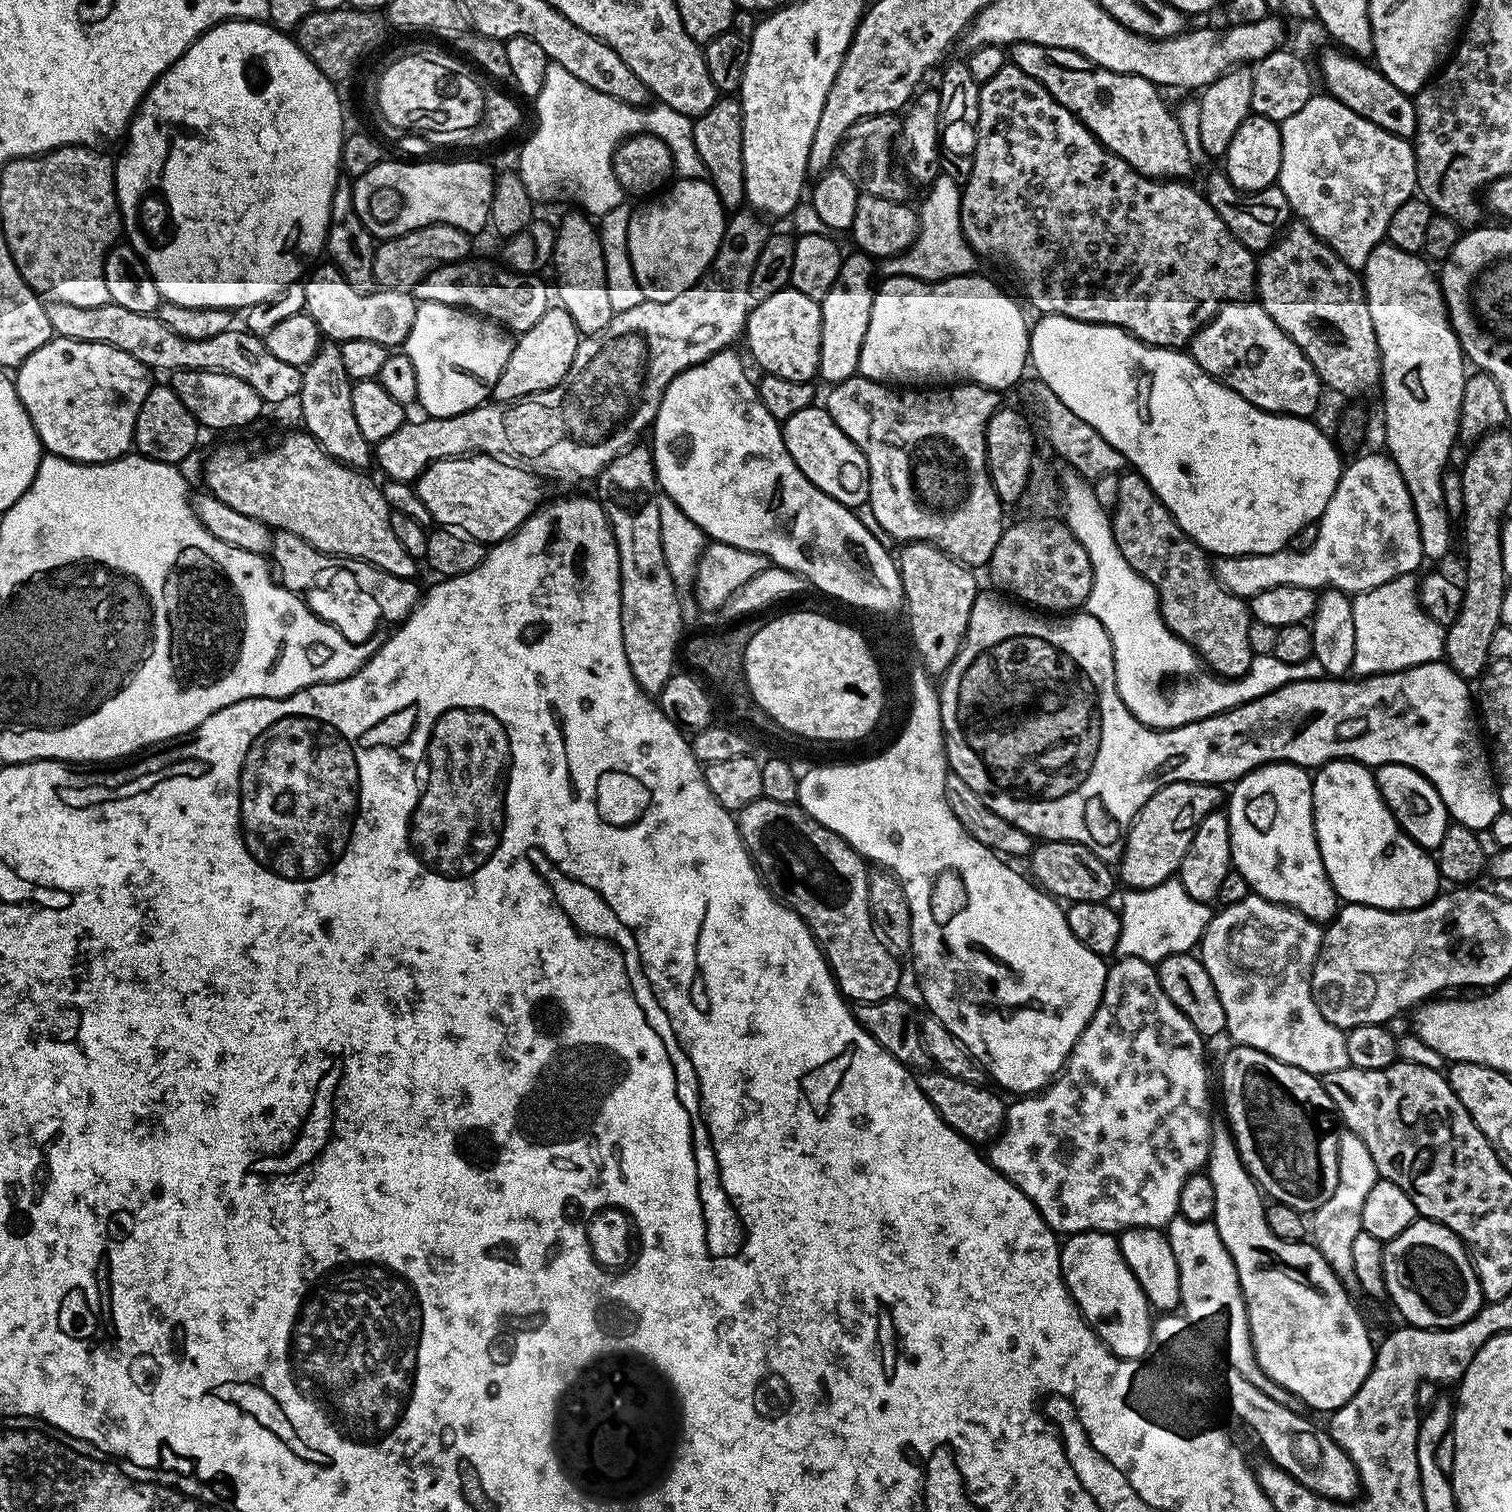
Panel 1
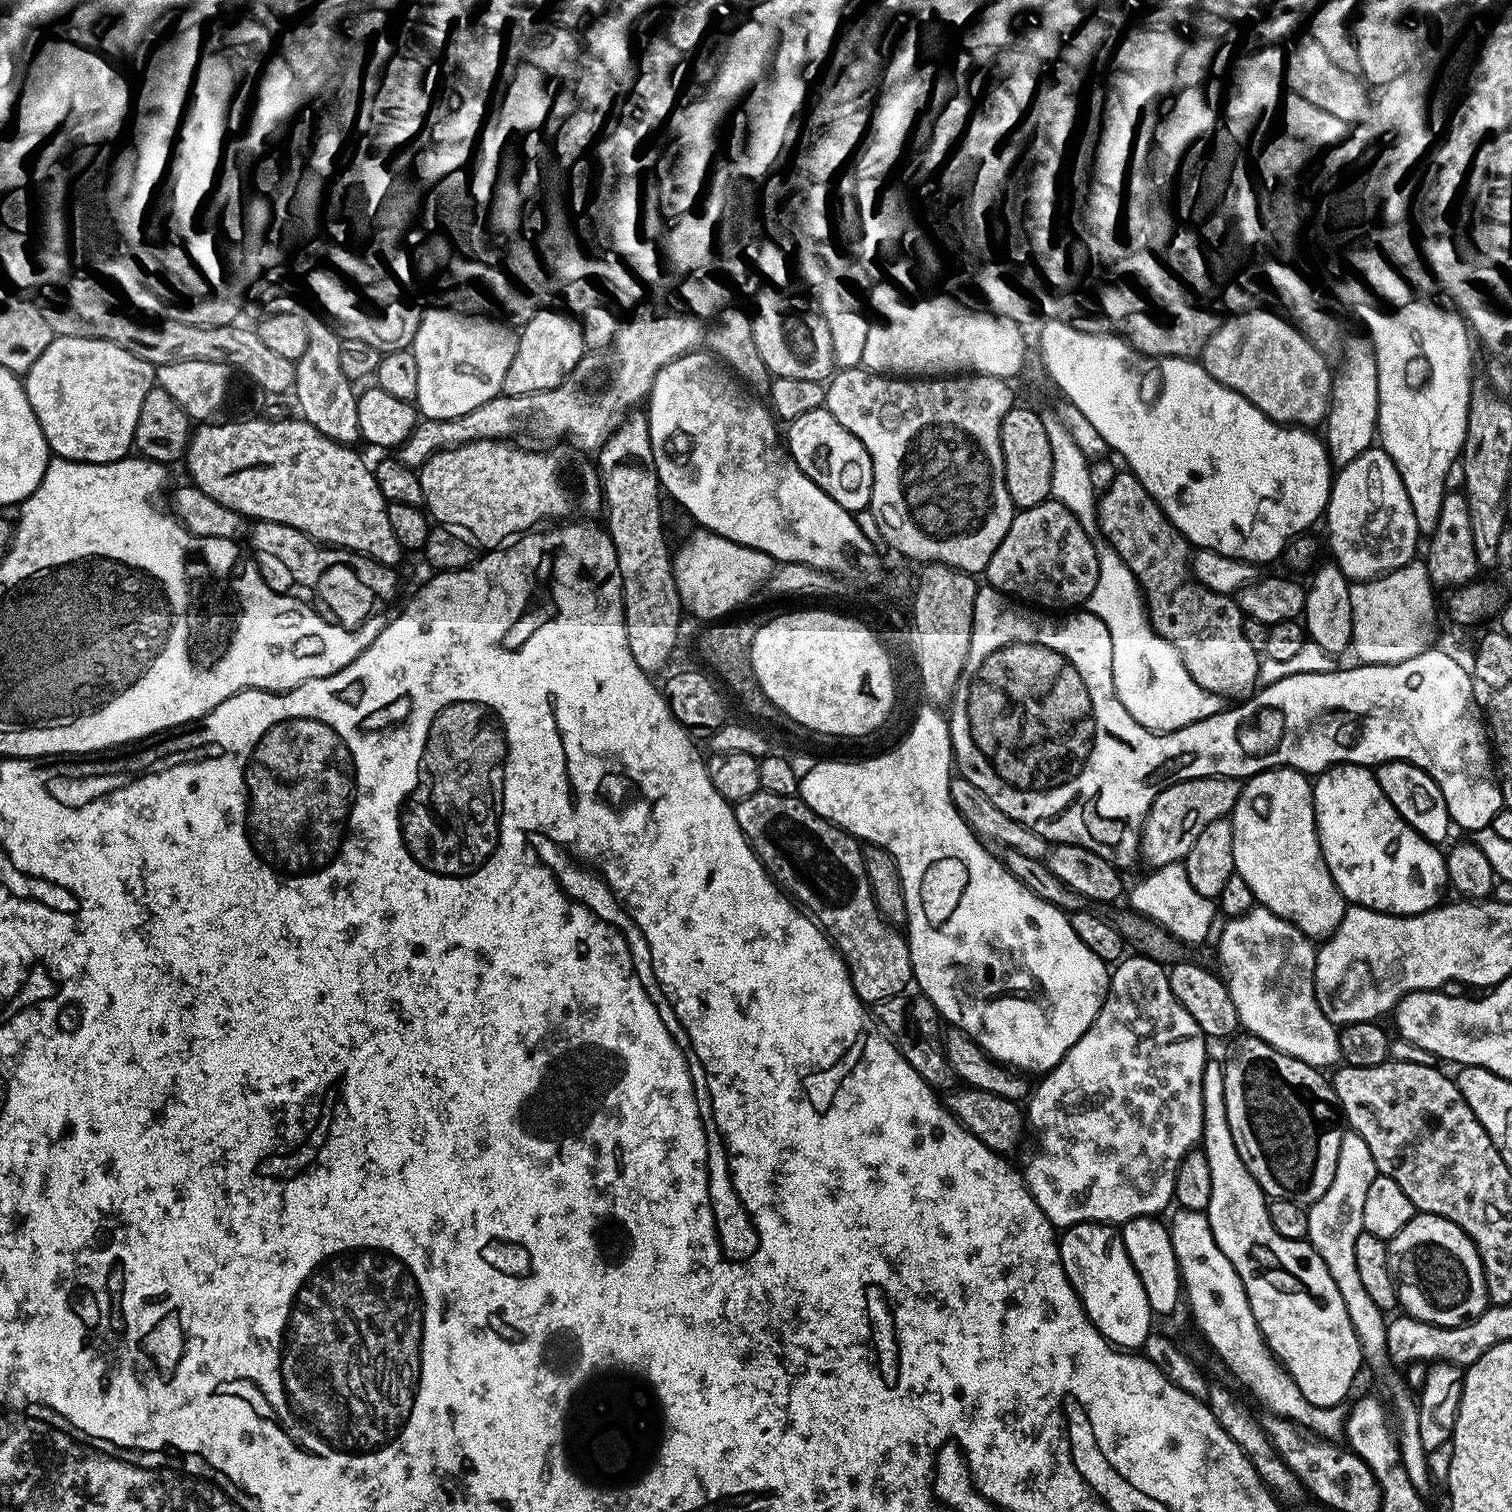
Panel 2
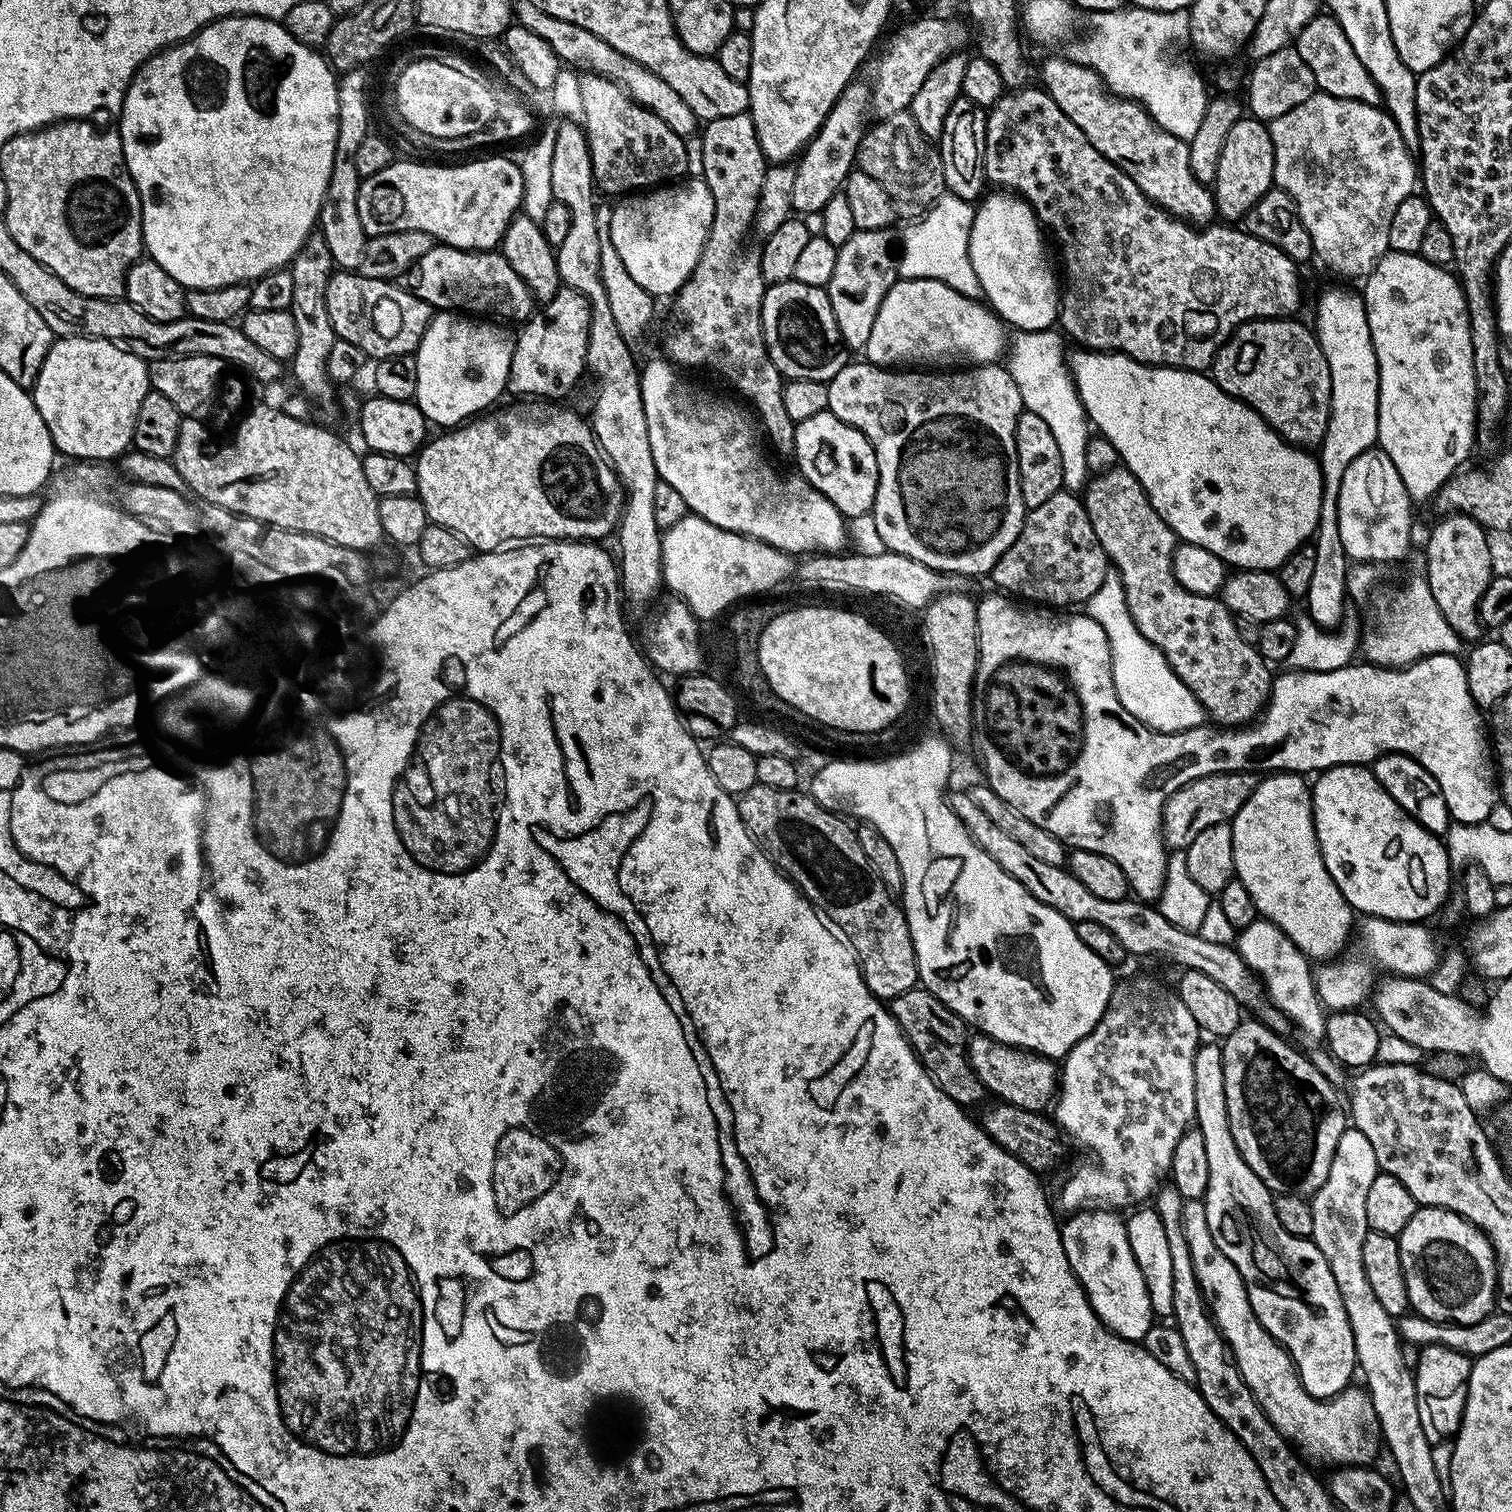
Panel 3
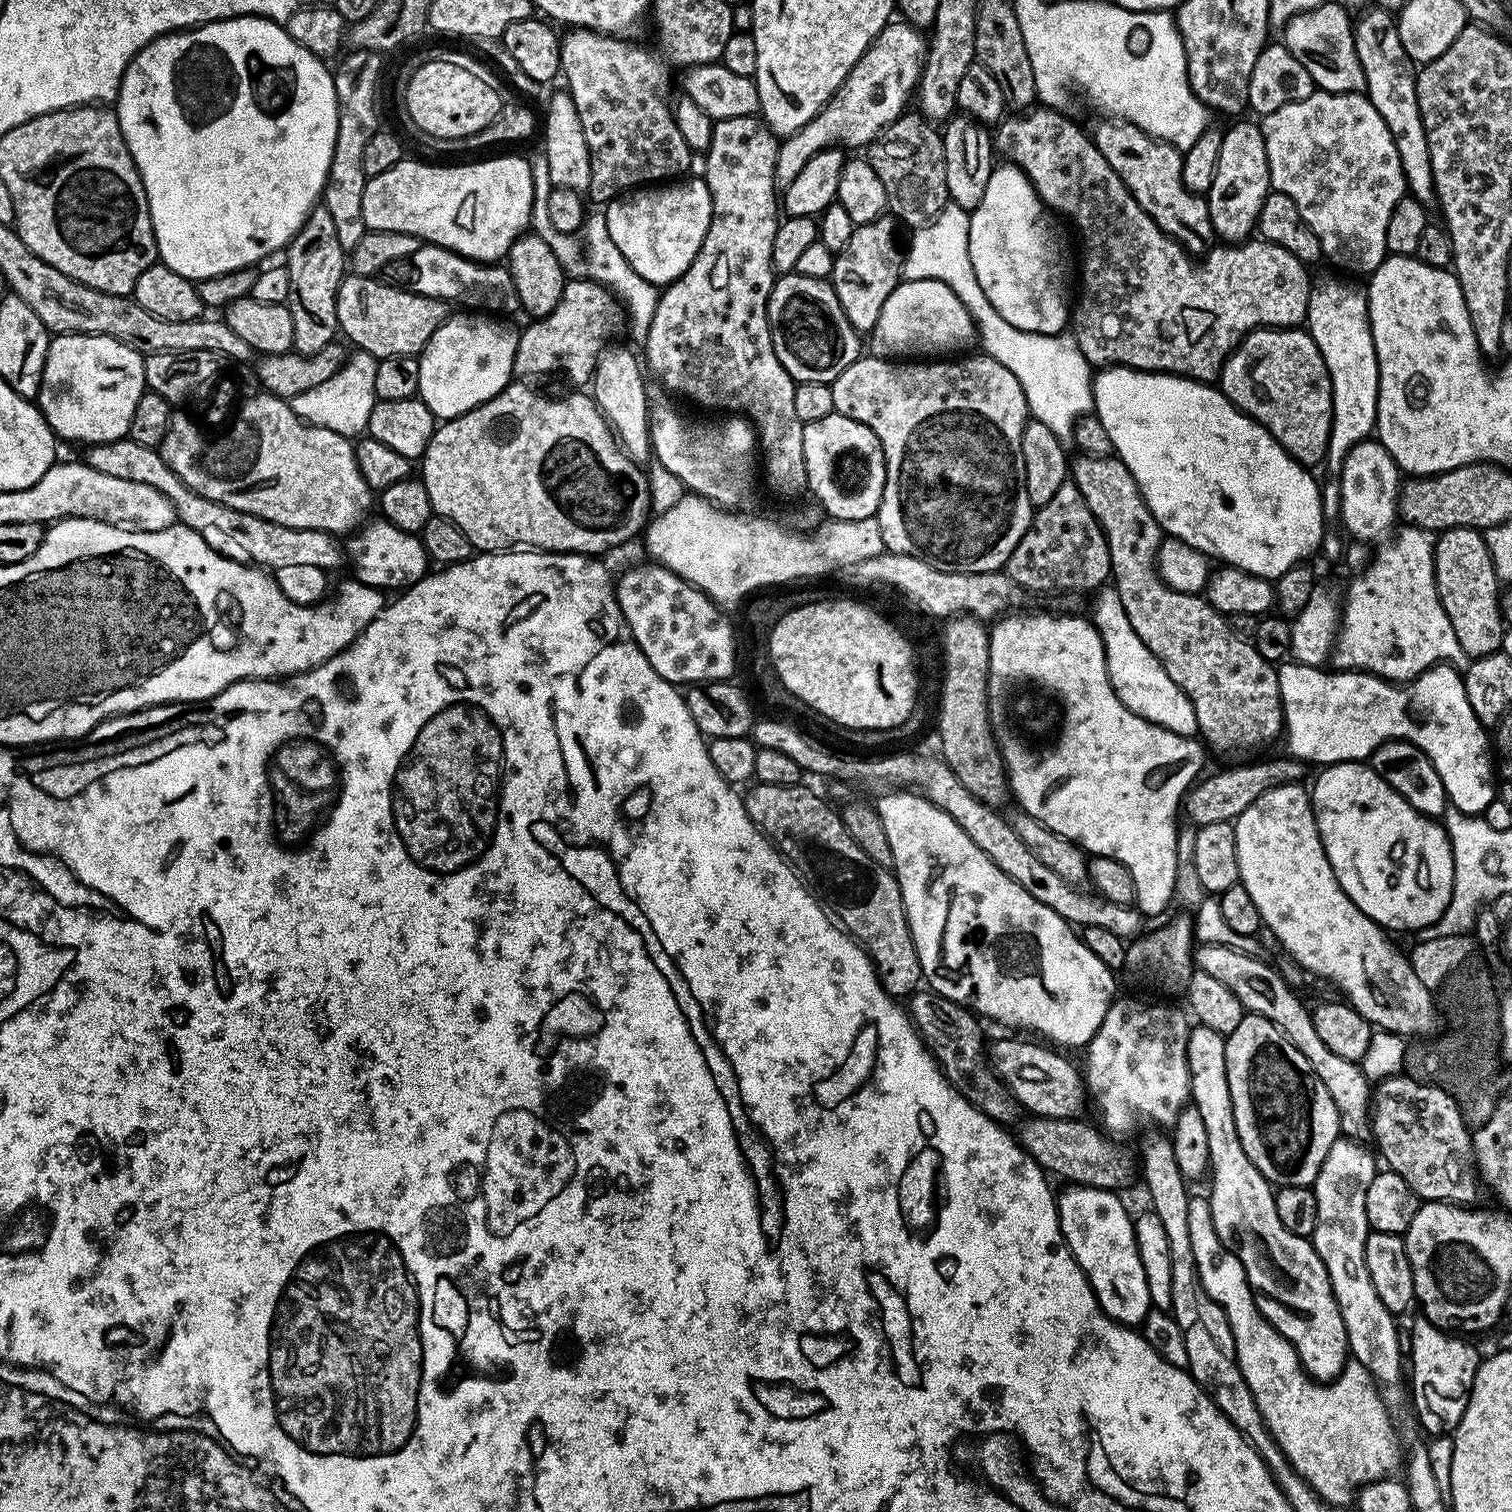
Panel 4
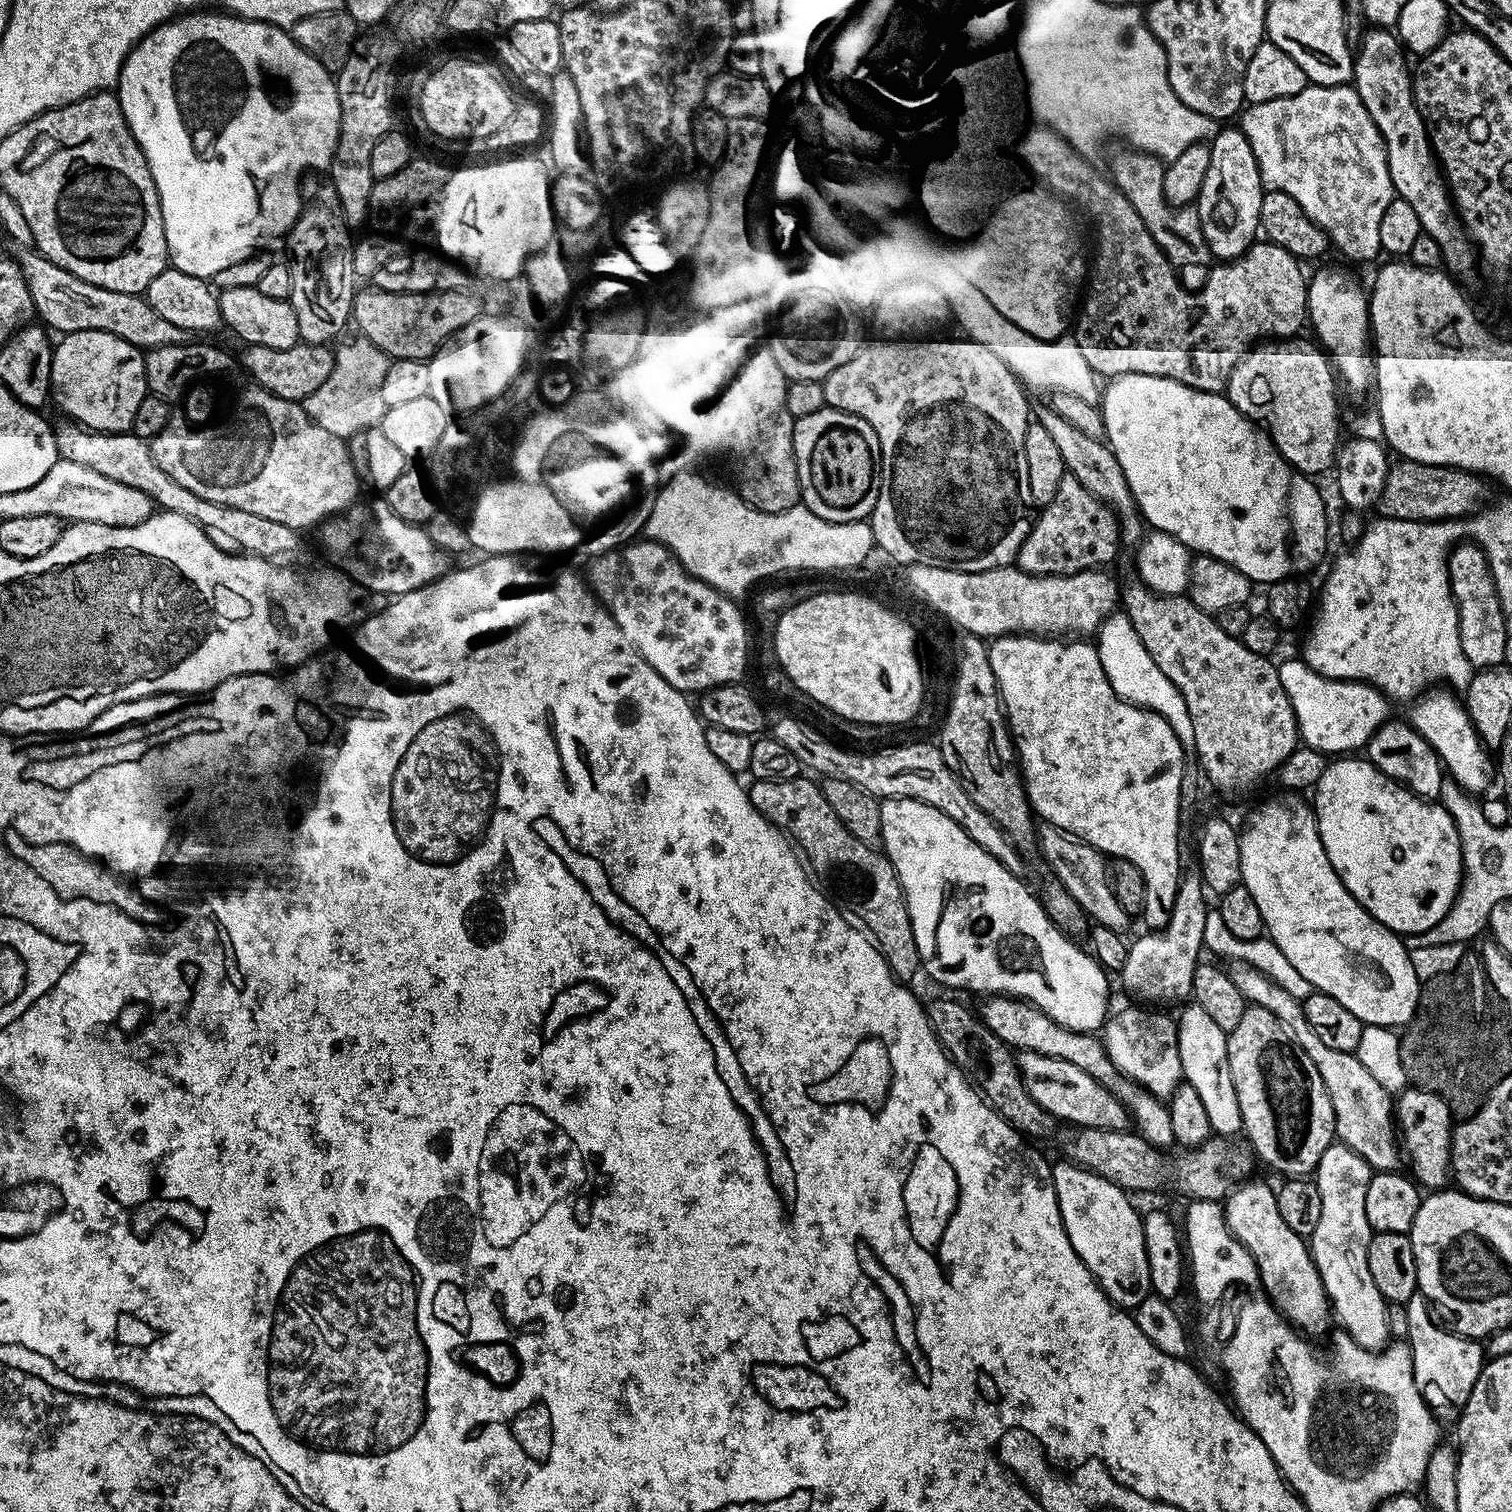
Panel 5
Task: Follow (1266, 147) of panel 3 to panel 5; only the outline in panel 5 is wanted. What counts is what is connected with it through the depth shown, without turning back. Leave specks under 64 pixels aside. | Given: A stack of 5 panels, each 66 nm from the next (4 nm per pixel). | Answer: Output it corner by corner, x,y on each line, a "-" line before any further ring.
1221,127
1210,147
1212,165
1209,166
1205,184
1201,188
1198,211
1213,257
1220,262
1231,262
1240,259
1257,243
1258,233
1261,231
1260,215
1266,185
1260,176
1254,150
1239,127

